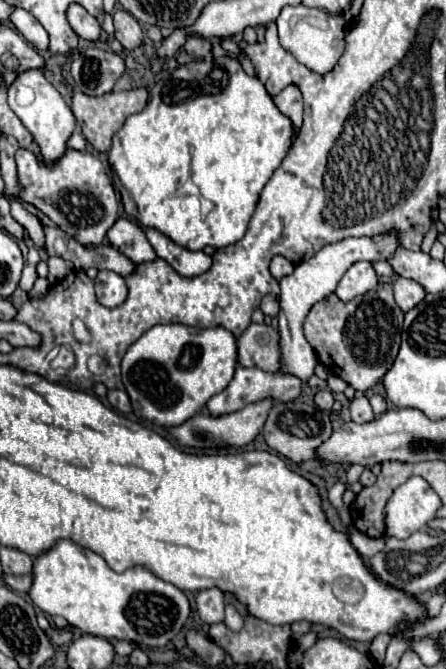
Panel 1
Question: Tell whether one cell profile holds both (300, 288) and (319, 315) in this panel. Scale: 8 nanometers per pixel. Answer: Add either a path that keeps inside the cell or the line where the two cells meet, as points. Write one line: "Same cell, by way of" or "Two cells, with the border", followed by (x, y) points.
Two cells, with the border (319, 363), (316, 351), (306, 340), (303, 325), (312, 306), (335, 293)

